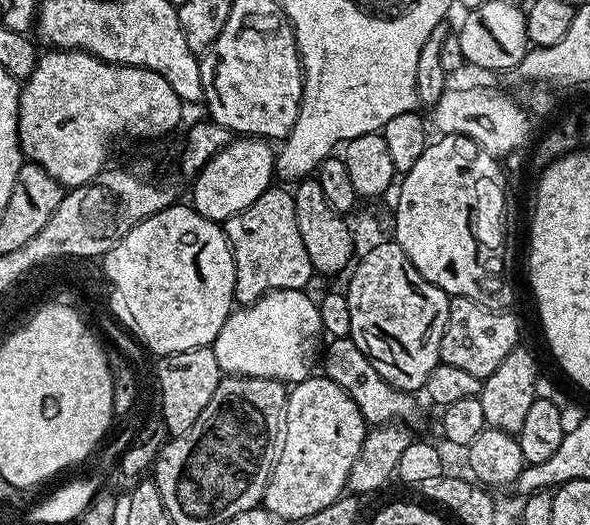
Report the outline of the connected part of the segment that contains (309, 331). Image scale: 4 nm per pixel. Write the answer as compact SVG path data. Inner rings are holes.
M283 289L283 290L272 290L271 292L267 293L265 296L259 298L257 301L253 303L248 303L243 307L234 309L227 318L225 324L222 325L220 332L215 337L214 341L212 342L212 350L214 355L217 356L217 364L220 368L220 371L227 376L236 376L236 377L247 377L247 378L263 378L263 379L275 379L278 382L284 384L295 385L298 382L303 382L304 379L310 377L312 375L312 370L314 364L316 367L318 361L318 354L319 354L319 347L317 348L317 344L319 342L319 338L322 337L323 325L321 324L320 318L320 310L318 307L318 303L316 299L313 297L311 298L307 295L307 292L302 290L295 290L295 289Z

